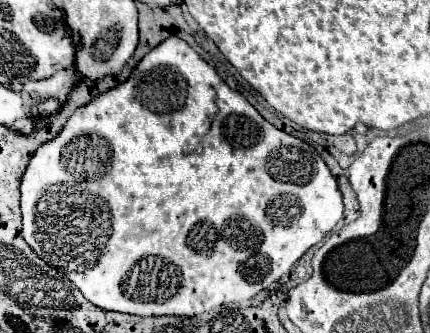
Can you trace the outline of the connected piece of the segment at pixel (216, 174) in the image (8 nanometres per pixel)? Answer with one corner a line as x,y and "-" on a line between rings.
169,36
149,54
141,58
131,76
115,88
95,96
89,104
77,108
59,130
59,134
41,144
29,160
21,178
21,214
23,238
45,258
51,268
63,270
65,276
81,290
81,294
103,310
127,312
137,316
197,316
215,306
243,302
259,294
271,282
287,274
293,264
317,242
323,242
333,226
343,218
343,200
337,180
329,172
323,158
307,142
269,124
241,92
225,86
213,66
209,66
185,40

